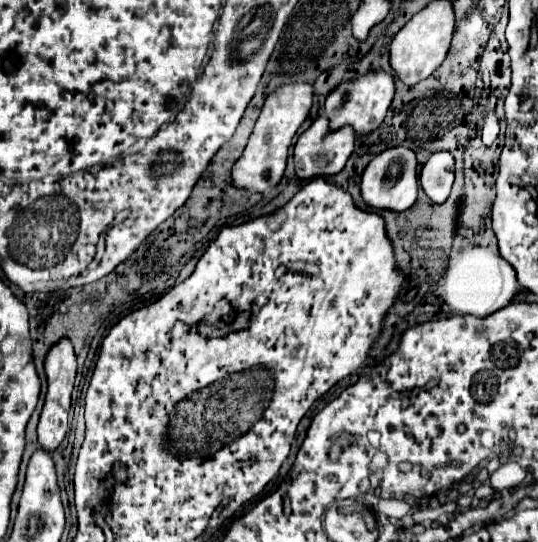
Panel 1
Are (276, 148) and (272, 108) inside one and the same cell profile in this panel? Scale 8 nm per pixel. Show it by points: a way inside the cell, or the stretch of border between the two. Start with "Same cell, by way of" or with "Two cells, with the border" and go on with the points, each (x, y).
Same cell, by way of (275, 128)

